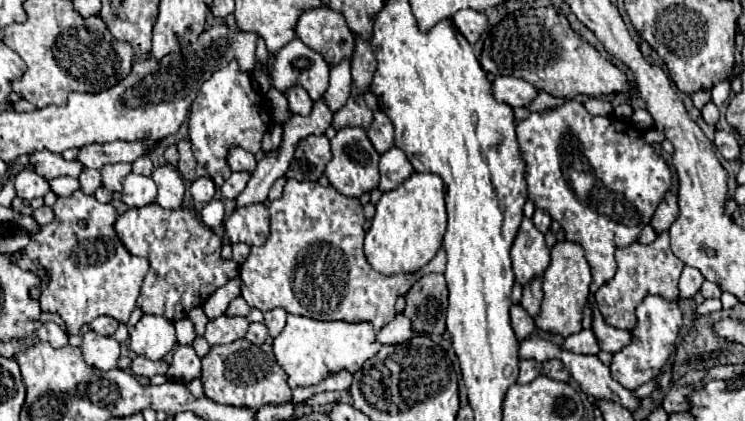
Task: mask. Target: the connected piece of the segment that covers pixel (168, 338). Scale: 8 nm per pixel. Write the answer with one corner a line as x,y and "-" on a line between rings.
142,315
130,331
130,349
152,361
160,361
174,345
174,325
162,315

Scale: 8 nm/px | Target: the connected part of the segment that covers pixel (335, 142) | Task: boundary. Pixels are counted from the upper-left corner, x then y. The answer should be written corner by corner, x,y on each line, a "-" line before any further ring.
344,127
330,141
332,145
332,161
326,165
326,177
330,185
334,185
342,195
360,197
366,191
372,191
378,185
378,153
372,147
366,131
360,127

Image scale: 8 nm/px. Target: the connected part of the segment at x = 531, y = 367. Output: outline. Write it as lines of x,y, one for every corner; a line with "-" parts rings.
522,359
522,361
520,361
520,377
518,377
518,383
530,383
530,381
534,381
540,373
542,373
542,365
540,365
538,361

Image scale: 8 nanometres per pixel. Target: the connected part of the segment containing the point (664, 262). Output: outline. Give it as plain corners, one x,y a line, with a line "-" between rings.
662,233
656,237
650,245
632,243
630,247
616,251
618,271
614,279
606,285
602,285
594,297
598,303
598,311
604,317
604,323
618,327
618,329
634,329
638,325
636,321
636,307
642,303
646,295
660,295
668,301
676,301
678,295
678,279
684,269
684,263
672,253
668,233

